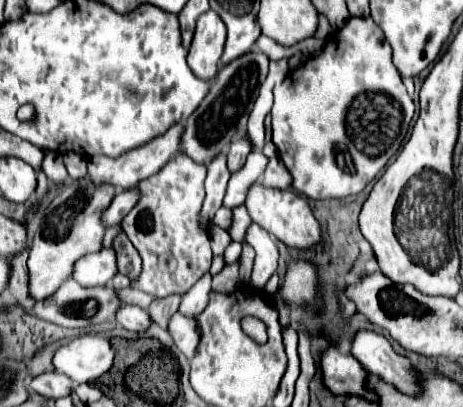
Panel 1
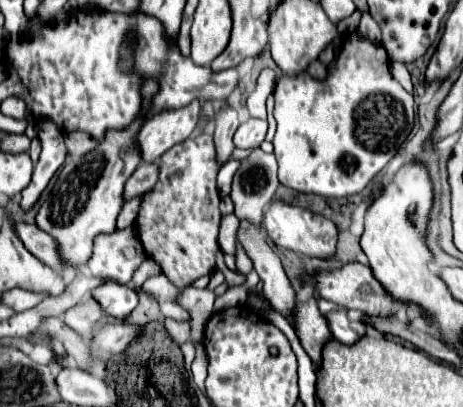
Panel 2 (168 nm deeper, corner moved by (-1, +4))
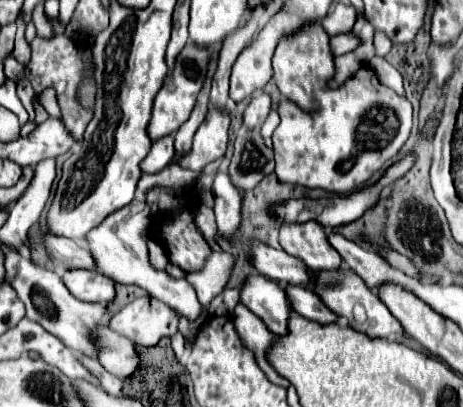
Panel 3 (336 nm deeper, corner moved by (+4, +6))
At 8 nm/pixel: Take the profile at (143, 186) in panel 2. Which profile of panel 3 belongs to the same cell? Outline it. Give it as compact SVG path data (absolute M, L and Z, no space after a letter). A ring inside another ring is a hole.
M170 134L170 136L164 136L164 138L152 142L152 148L150 148L148 156L144 158L144 162L140 164L140 168L142 168L142 172L154 174L154 172L162 170L164 166L168 166L172 156L174 156L174 136Z

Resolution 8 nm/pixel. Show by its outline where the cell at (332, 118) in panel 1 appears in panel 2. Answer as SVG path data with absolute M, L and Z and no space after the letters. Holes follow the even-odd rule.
M353 30L345 40L337 58L327 66L323 80L313 80L307 72L297 76L281 74L275 88L277 132L273 138L279 162L279 182L287 188L325 198L343 198L361 192L377 172L397 154L413 128L413 96L391 76L389 56L381 44L363 38Z

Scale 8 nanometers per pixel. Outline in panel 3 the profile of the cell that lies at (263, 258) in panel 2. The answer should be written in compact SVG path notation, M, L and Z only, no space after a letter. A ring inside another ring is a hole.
M222 170L216 172L216 178L212 182L212 194L214 194L214 212L216 212L218 232L220 236L232 236L240 220L242 194L230 182L230 176Z

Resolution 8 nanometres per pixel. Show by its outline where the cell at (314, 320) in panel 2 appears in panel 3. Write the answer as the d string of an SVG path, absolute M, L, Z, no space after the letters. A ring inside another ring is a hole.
M256 272L246 276L240 288L240 304L254 312L266 324L266 328L270 328L270 332L278 336L286 334L286 320L292 310L278 282Z

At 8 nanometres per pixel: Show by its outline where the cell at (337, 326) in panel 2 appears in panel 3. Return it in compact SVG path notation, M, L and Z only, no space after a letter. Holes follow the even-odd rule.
M284 286L286 290L286 298L288 298L288 304L290 308L294 308L296 314L308 318L308 320L314 320L314 322L320 322L320 324L330 324L330 322L336 322L338 318L334 316L334 312L330 312L322 300L318 300L318 296L302 286Z

